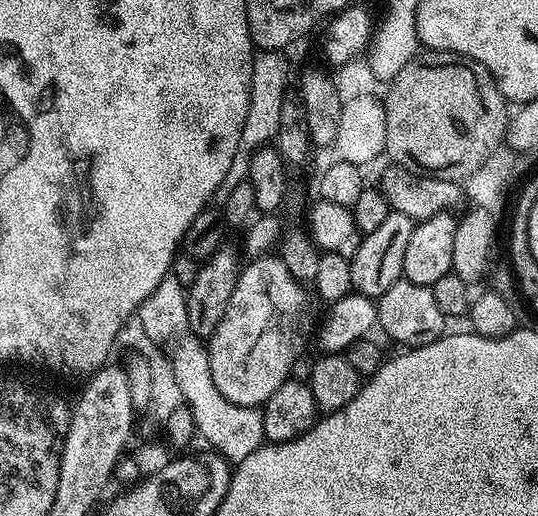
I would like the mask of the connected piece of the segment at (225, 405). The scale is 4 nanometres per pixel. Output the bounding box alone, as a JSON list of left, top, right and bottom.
[136,276,265,464]

